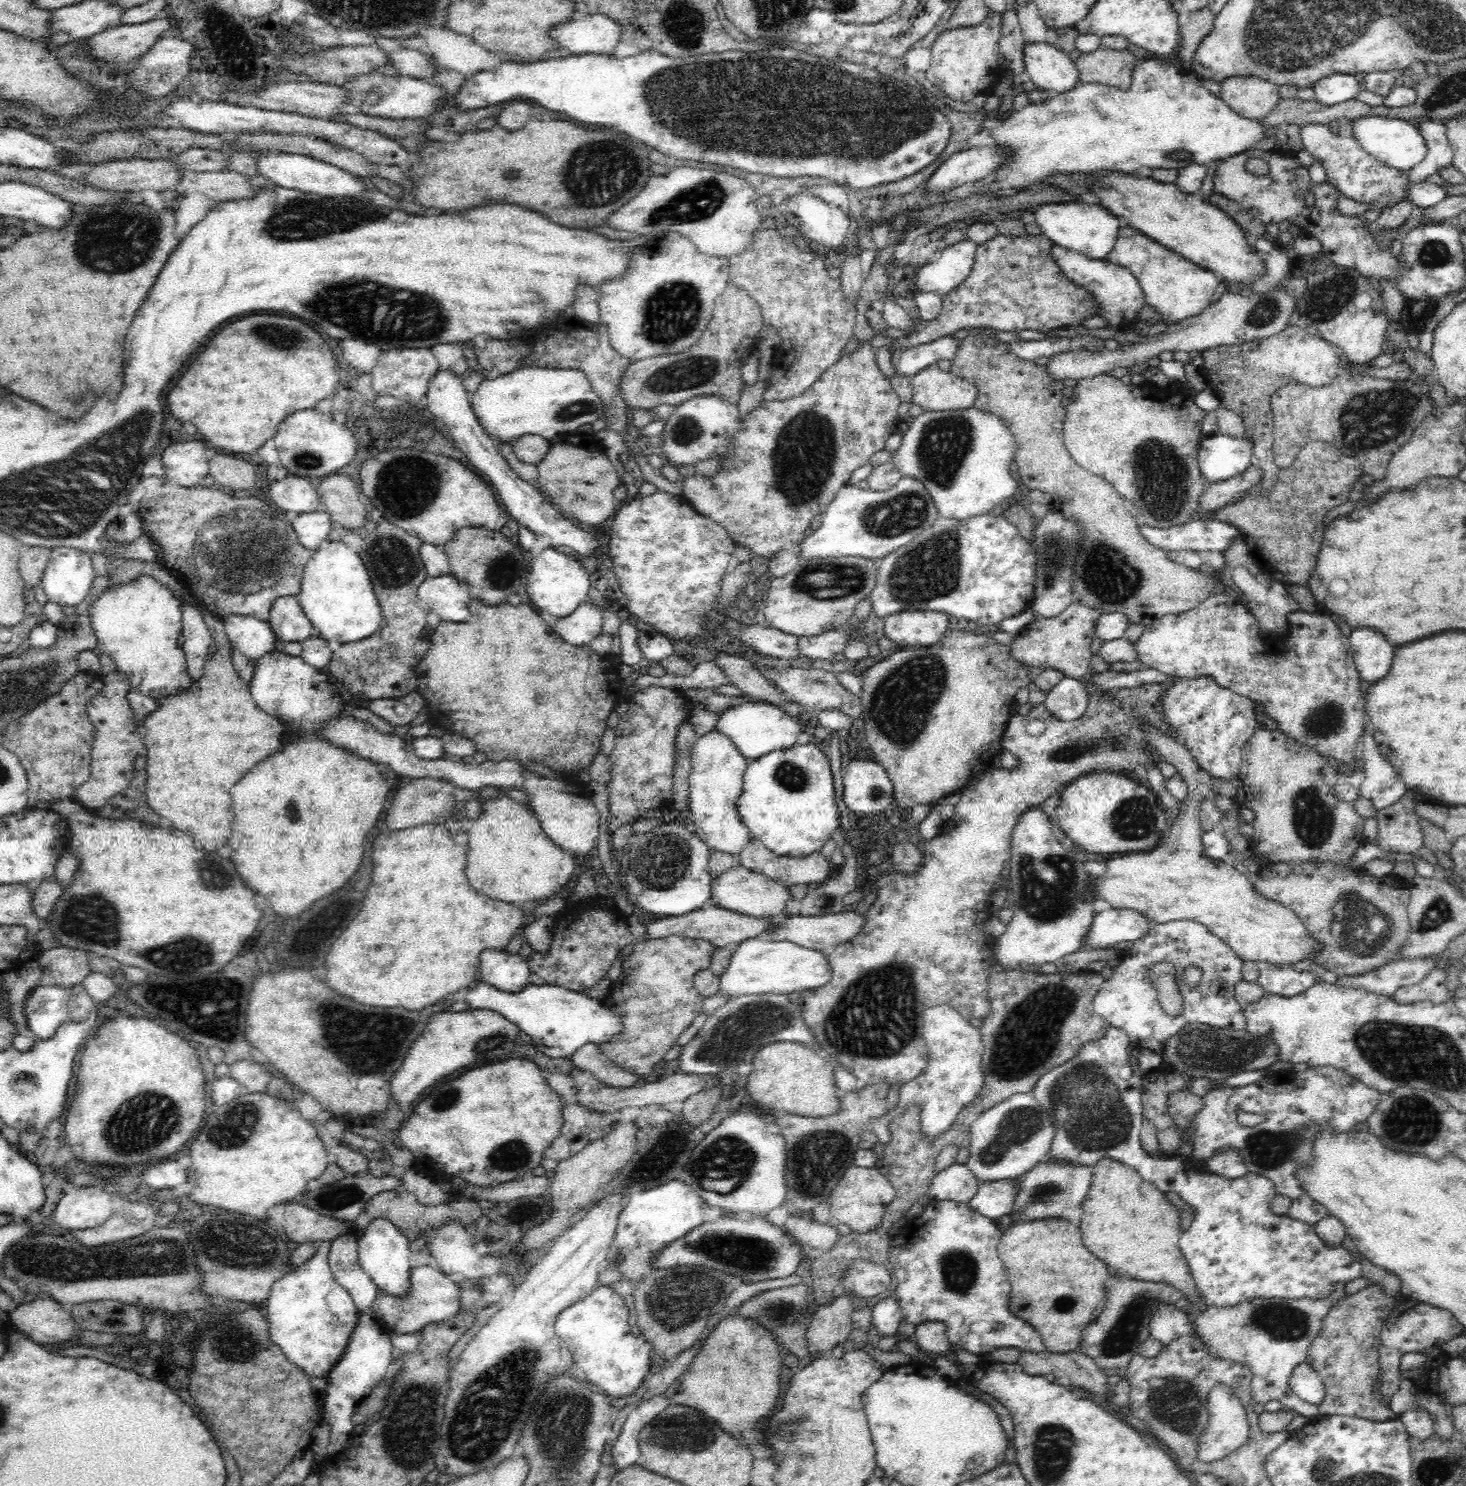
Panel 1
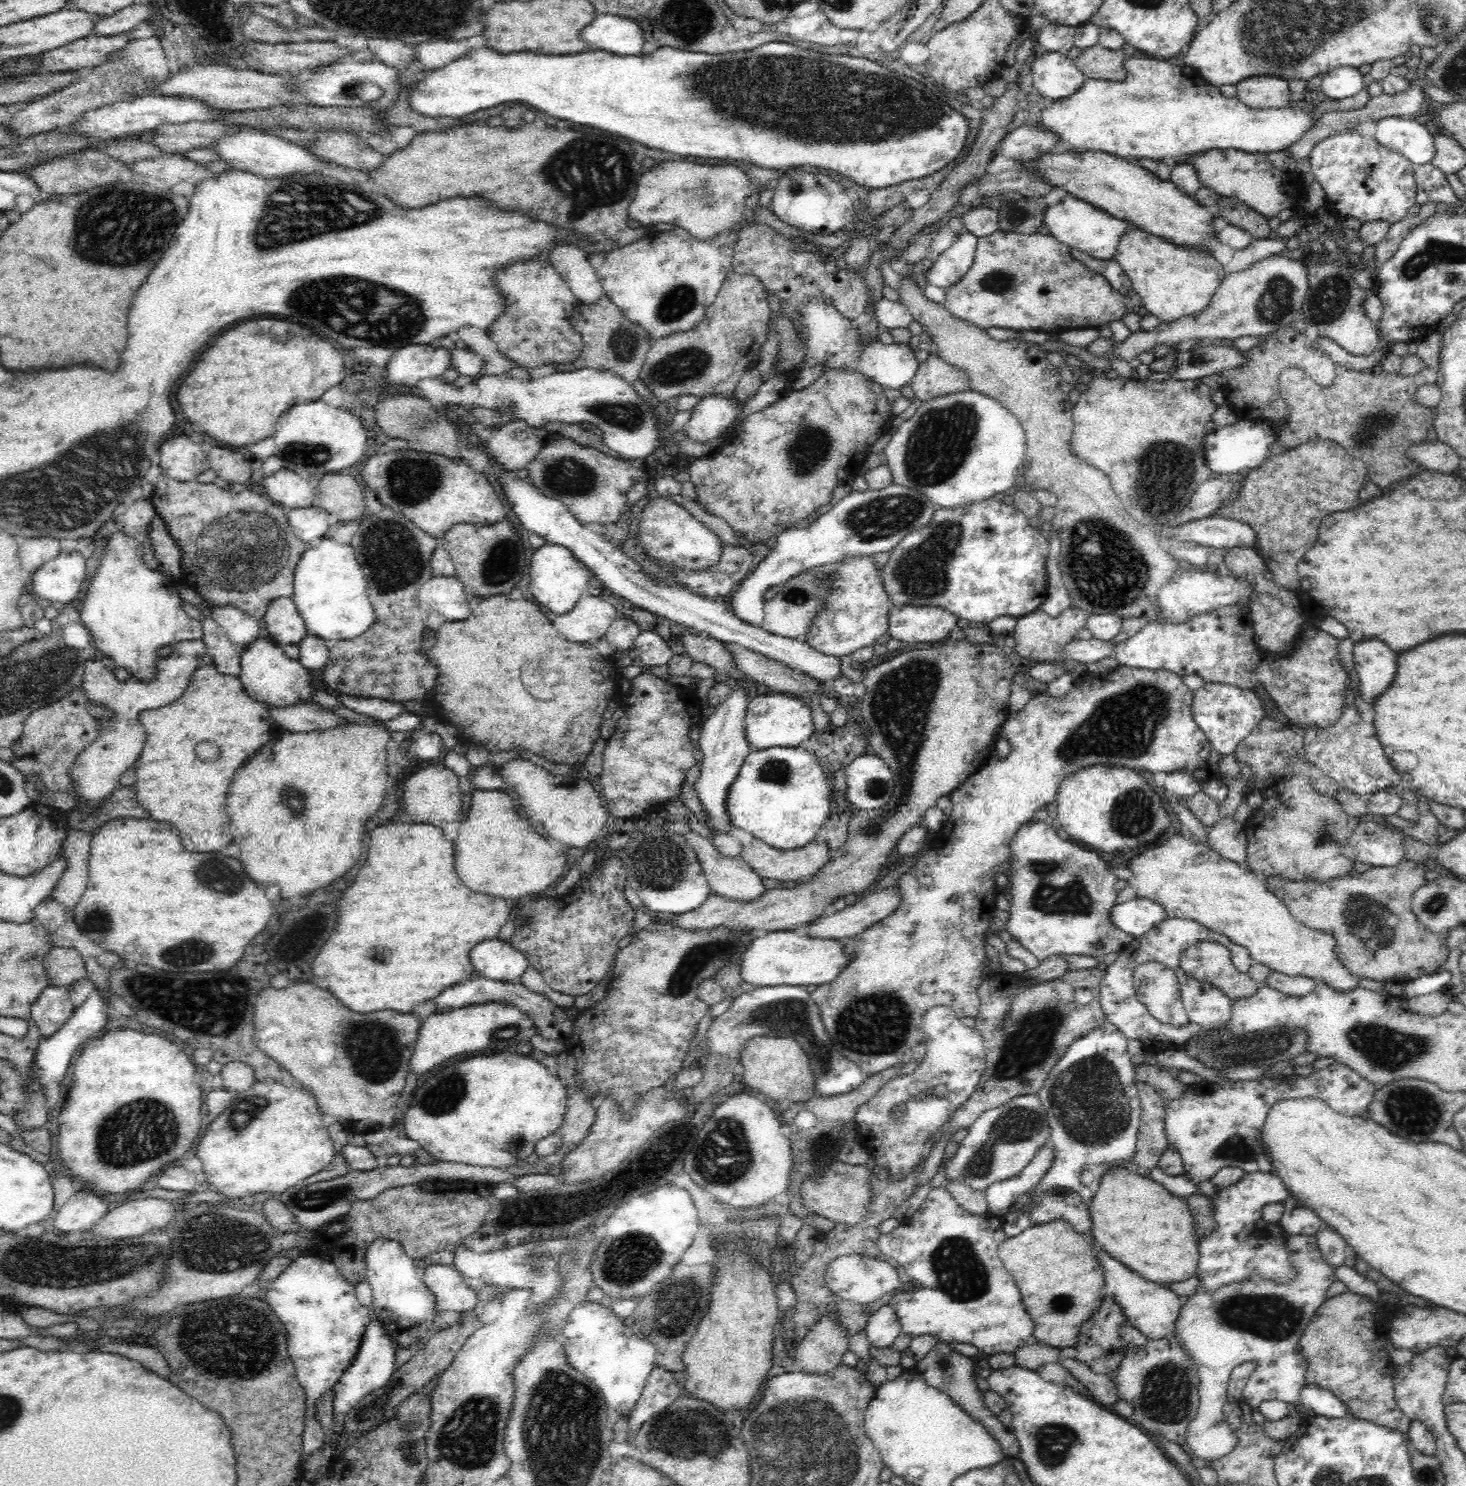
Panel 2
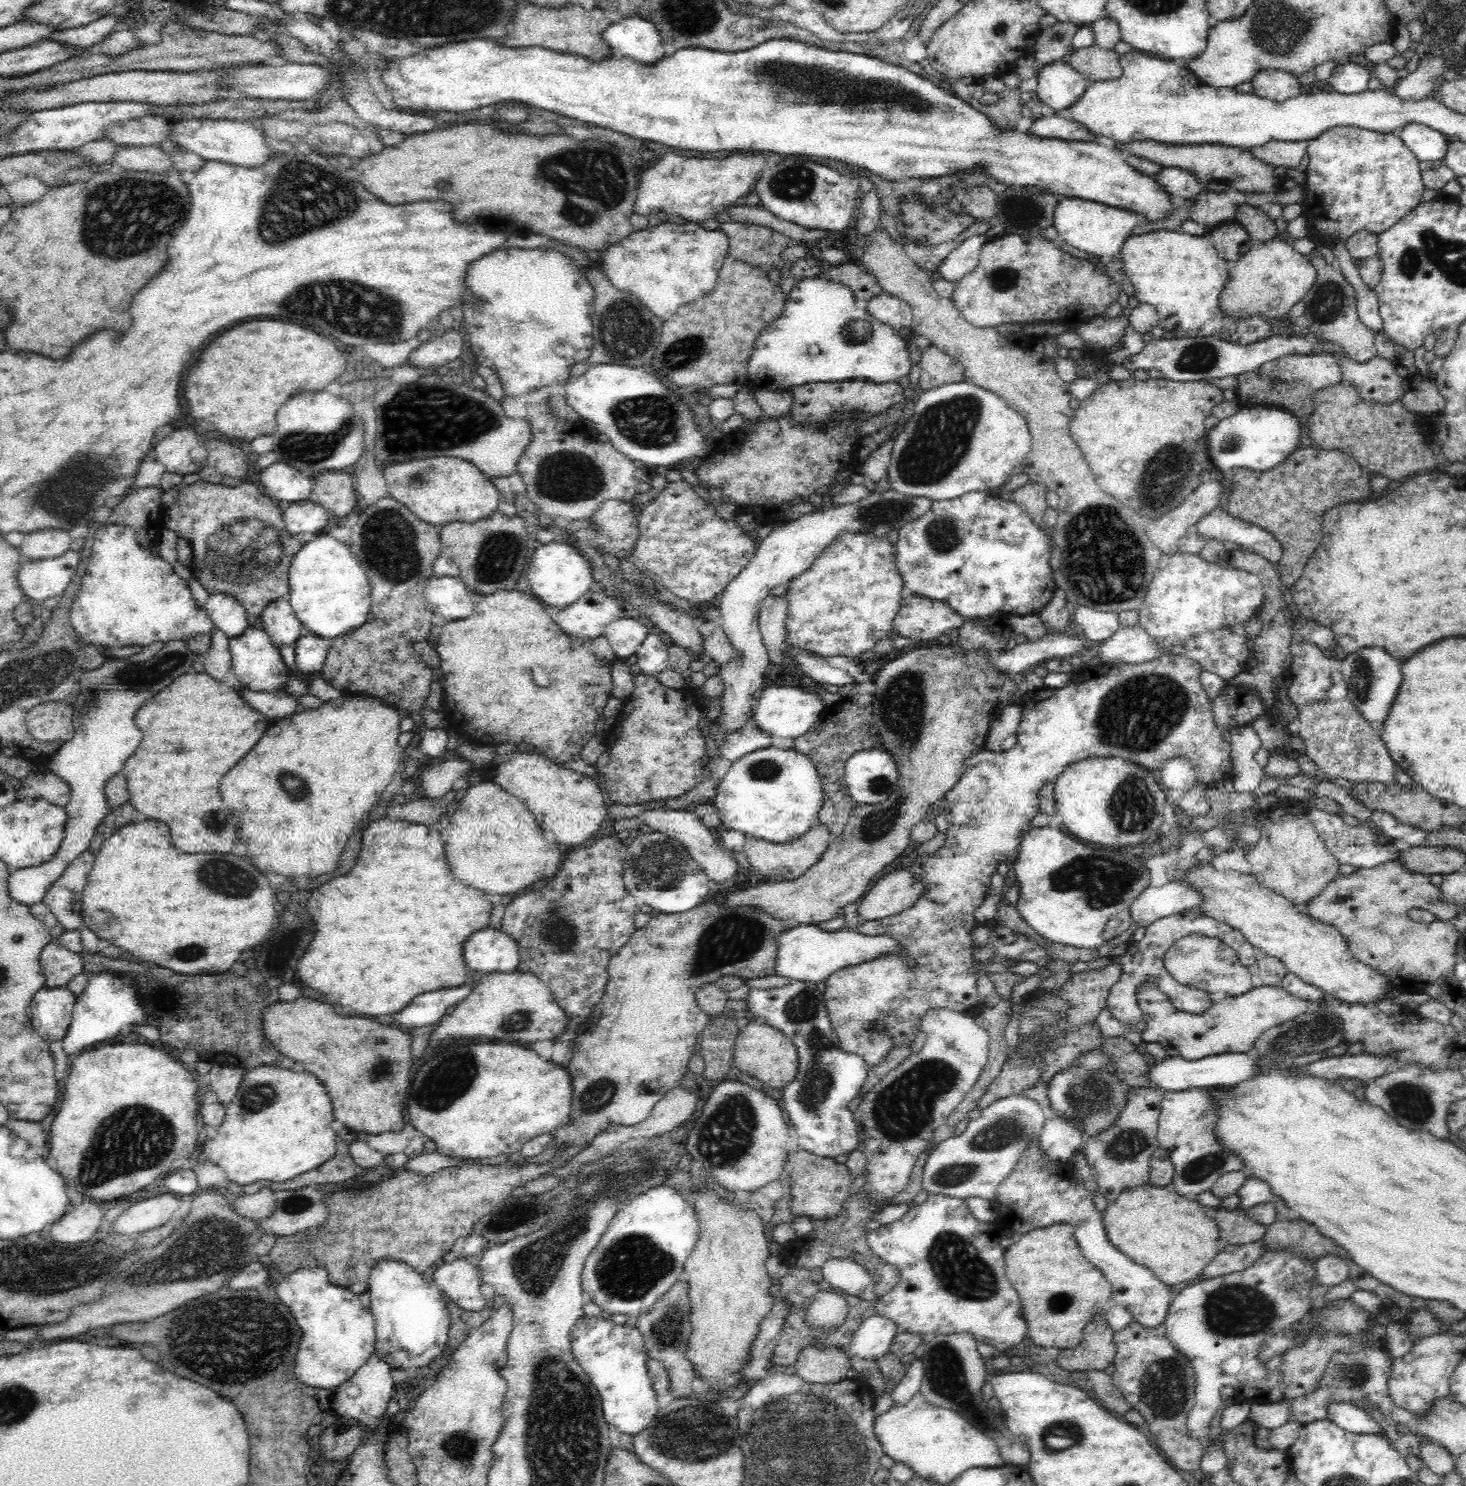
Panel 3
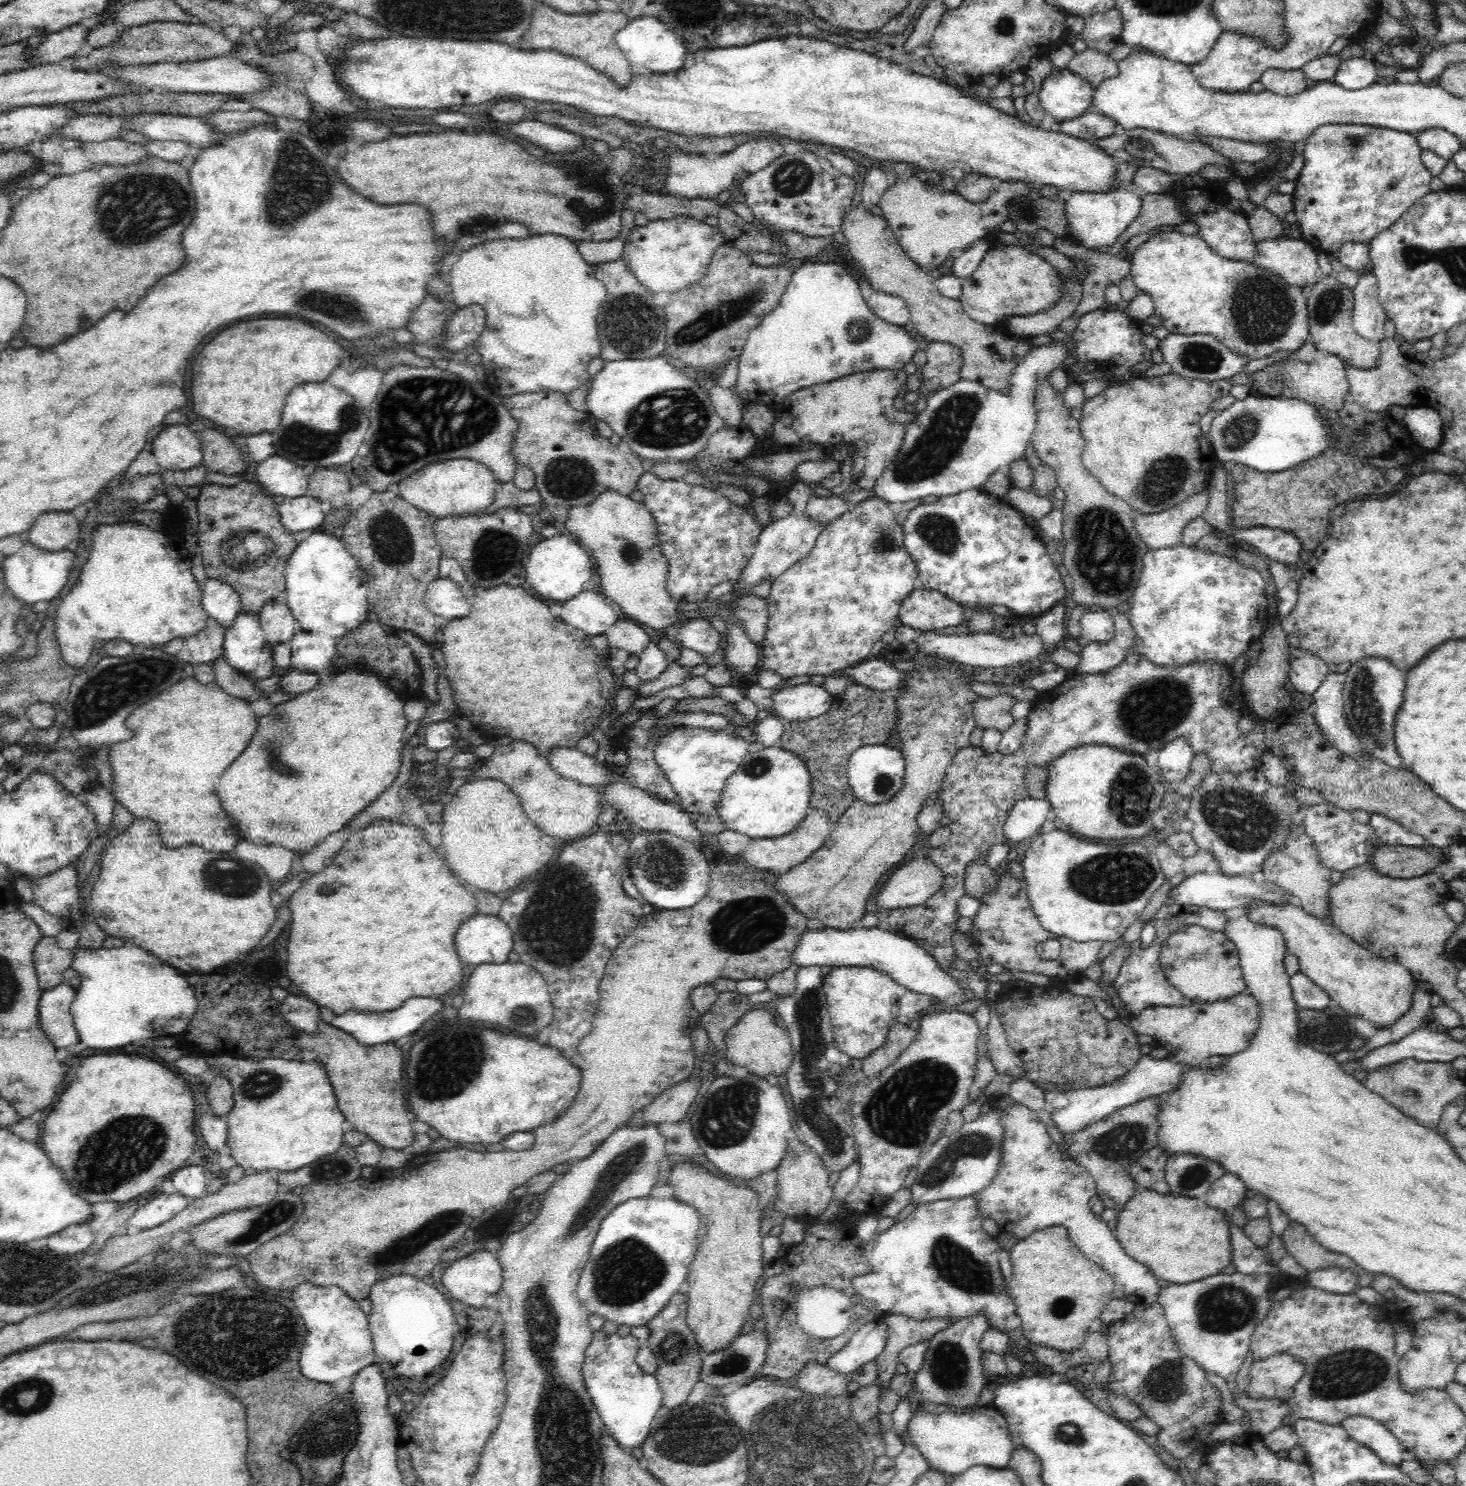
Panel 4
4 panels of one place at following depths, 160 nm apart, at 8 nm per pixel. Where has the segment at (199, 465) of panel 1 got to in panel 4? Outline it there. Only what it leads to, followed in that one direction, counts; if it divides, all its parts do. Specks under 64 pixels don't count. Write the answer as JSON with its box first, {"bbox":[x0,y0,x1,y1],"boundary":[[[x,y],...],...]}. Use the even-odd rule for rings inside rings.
{"bbox":[152,426,202,470],"boundary":[[[168,426],[152,442],[152,453],[164,470],[190,470],[202,465],[200,439],[186,426]]]}

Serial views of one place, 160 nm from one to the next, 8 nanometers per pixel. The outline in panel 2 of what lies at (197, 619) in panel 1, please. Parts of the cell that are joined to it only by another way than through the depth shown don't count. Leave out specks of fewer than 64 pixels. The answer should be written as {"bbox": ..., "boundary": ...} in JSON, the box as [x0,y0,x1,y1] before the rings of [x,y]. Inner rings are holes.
{"bbox":[71,638,206,808],"boundary":[[[202,638],[176,643],[171,656],[159,658],[157,675],[151,683],[144,683],[132,677],[128,681],[119,681],[112,673],[110,665],[101,656],[84,662],[81,686],[85,694],[88,694],[88,701],[103,704],[112,712],[110,720],[98,724],[99,735],[96,736],[96,740],[92,740],[92,743],[75,757],[75,763],[71,768],[71,780],[75,780],[77,794],[92,808],[111,794],[114,786],[119,786],[120,776],[138,760],[147,738],[139,719],[140,713],[144,709],[160,708],[184,696],[183,692],[187,689],[193,672],[200,667],[198,660],[206,653],[206,645]]]}

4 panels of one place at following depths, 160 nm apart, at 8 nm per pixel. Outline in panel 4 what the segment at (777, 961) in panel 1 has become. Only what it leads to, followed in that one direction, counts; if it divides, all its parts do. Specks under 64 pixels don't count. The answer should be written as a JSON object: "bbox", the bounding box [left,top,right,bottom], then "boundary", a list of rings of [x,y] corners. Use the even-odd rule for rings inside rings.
{"bbox":[791,926,967,1006],"boundary":[[[824,926],[821,930],[808,929],[801,935],[797,948],[792,952],[791,966],[798,966],[799,969],[810,966],[867,967],[892,977],[892,980],[912,992],[933,996],[938,1000],[938,1005],[958,1006],[967,1001],[962,993],[964,988],[937,965],[931,953],[896,933],[876,927],[838,930]]]}

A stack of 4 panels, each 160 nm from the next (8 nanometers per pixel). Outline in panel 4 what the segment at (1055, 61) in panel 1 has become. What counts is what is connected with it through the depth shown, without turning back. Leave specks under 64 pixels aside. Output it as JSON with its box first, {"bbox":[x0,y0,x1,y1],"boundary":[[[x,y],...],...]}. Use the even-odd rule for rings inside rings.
{"bbox":[1040,68,1094,120],"boundary":[[[1068,68],[1054,69],[1042,82],[1040,104],[1056,120],[1072,120],[1092,104],[1094,87]]]}

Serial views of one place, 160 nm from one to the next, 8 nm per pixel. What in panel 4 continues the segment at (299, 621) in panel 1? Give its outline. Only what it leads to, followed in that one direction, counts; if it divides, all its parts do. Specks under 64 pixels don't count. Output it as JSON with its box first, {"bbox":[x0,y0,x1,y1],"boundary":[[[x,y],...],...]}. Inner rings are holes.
{"bbox":[257,593,298,646],"boundary":[[[286,593],[268,601],[257,617],[267,643],[272,646],[289,642],[298,631],[297,620],[287,605]]]}

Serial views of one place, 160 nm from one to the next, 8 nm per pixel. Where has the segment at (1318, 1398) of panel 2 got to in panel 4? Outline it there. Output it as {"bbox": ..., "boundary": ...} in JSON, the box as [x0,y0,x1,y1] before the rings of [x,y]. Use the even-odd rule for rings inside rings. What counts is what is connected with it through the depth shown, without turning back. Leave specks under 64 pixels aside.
{"bbox":[1340,1417,1405,1464],"boundary":[[[1349,1417],[1340,1426],[1353,1440],[1372,1449],[1385,1464],[1398,1464],[1405,1454],[1403,1445],[1382,1423],[1369,1417]]]}

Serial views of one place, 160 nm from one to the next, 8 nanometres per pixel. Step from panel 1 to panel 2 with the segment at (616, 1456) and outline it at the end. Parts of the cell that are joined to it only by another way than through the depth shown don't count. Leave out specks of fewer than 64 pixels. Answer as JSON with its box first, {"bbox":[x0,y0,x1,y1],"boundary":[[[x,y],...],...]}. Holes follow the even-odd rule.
{"bbox":[627,1366,681,1446],"boundary":[[[655,1366],[646,1381],[640,1401],[637,1401],[635,1408],[628,1414],[627,1443],[632,1446],[636,1433],[644,1421],[663,1412],[681,1396],[678,1381],[674,1379],[673,1374],[662,1367]]]}

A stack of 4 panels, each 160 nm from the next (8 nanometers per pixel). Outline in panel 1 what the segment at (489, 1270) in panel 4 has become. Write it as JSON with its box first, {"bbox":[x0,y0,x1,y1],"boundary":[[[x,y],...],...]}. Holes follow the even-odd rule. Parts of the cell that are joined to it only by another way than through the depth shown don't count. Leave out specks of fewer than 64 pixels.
{"bbox":[370,1265,460,1333],"boundary":[[[425,1265],[410,1268],[408,1281],[410,1281],[410,1290],[404,1296],[388,1295],[387,1292],[381,1291],[381,1288],[376,1288],[376,1296],[370,1306],[370,1312],[388,1333],[416,1333],[422,1326],[444,1322],[458,1312],[460,1292],[456,1278],[449,1277],[442,1270],[435,1270],[430,1265]]]}

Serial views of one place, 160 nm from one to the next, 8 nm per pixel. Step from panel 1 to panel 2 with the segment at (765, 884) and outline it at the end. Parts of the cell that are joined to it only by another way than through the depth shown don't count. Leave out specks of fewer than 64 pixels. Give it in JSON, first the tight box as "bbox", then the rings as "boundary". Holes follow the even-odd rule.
{"bbox":[685,831,767,904],"boundary":[[[694,831],[686,833],[685,838],[696,851],[712,895],[720,896],[725,900],[740,901],[741,904],[750,904],[764,896],[767,889],[762,883],[763,878],[758,876],[741,857],[728,858],[720,855],[720,851],[716,851],[716,847],[710,842],[709,838],[702,837]]]}

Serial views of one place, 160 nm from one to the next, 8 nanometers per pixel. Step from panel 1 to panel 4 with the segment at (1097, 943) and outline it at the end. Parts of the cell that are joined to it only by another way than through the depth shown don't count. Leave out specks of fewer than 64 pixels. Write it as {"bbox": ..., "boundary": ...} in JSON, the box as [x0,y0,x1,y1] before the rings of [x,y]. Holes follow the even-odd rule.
{"bbox":[1168,871,1301,911],"boundary":[[[1198,871],[1191,876],[1188,876],[1176,885],[1172,885],[1172,888],[1168,890],[1168,899],[1174,900],[1176,905],[1180,908],[1187,906],[1206,907],[1214,911],[1227,911],[1232,908],[1245,908],[1249,902],[1266,902],[1274,904],[1286,903],[1294,904],[1296,907],[1301,907],[1299,900],[1293,898],[1290,893],[1272,892],[1270,888],[1264,888],[1258,886],[1252,881],[1248,881],[1245,877],[1225,877],[1218,874],[1207,874]]]}

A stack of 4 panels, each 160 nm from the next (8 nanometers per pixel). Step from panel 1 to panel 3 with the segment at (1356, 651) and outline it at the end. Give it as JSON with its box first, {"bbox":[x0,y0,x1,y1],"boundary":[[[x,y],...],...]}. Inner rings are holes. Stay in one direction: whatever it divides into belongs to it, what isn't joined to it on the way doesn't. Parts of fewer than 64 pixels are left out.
{"bbox":[1340,648,1402,725],"boundary":[[[1360,648],[1360,652],[1352,652],[1340,663],[1352,704],[1366,721],[1382,725],[1390,710],[1390,704],[1400,688],[1400,682],[1402,682],[1400,664],[1392,656],[1388,656],[1384,648]]]}

